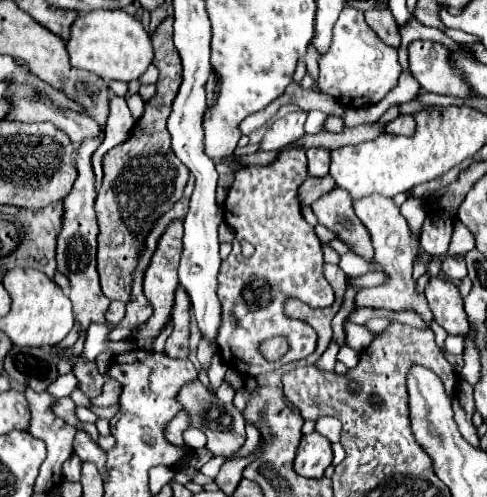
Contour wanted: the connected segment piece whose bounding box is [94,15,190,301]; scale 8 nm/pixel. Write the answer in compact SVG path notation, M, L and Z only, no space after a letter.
M168 15L158 29L152 33L154 43L154 65L158 69L156 95L146 103L144 115L132 129L132 135L126 143L116 145L104 157L104 181L96 197L96 215L98 215L98 273L102 293L108 299L130 301L132 291L132 273L138 265L140 255L144 253L144 241L152 231L154 223L174 207L182 197L190 171L176 159L170 147L170 135L166 129L166 119L170 115L172 99L180 87L182 65L180 55L172 41L172 23L174 17Z

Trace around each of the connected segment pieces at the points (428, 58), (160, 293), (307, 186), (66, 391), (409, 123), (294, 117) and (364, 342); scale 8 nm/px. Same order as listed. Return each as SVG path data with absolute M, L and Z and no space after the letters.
M412 41L408 45L408 65L424 91L468 97L460 75L448 67L448 47L436 41Z
M176 221L176 223L170 223L166 233L162 235L162 239L158 243L158 249L156 249L156 253L152 257L152 263L146 269L146 275L144 275L144 295L152 303L154 315L148 319L148 323L142 329L139 329L131 339L127 340L135 343L138 347L142 347L142 349L153 350L154 339L158 337L160 329L168 323L168 317L170 317L172 305L174 305L174 291L178 287L176 267L178 267L180 255L182 255L182 225L180 225L180 221Z
M330 175L316 179L316 177L308 177L302 185L300 185L300 201L302 205L312 205L316 199L320 199L322 195L330 193L336 187L334 179Z
M68 373L68 375L60 375L60 377L58 377L58 379L52 383L52 387L48 387L48 393L50 393L52 397L60 399L60 397L70 395L70 393L72 393L76 387L78 387L76 377L74 377L72 373Z
M398 115L394 121L390 121L386 127L384 127L384 133L388 135L414 135L416 131L416 121L412 115Z
M296 111L288 113L286 117L278 119L274 125L270 125L264 133L264 139L260 141L262 151L280 151L288 147L290 143L298 141L304 135L304 121L306 121L306 111Z
M346 323L344 325L344 331L346 331L346 345L350 345L352 349L356 351L362 351L364 347L368 347L368 343L372 343L372 339L376 335L372 335L368 331L366 325L354 325L354 323Z

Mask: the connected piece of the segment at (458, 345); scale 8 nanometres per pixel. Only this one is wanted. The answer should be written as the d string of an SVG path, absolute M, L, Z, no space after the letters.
M448 335L446 339L446 349L450 353L464 353L464 337L462 335Z

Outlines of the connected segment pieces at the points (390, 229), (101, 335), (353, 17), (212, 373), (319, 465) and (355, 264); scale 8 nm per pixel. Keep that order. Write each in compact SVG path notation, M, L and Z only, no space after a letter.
M368 195L368 197L362 197L362 199L354 201L354 211L372 235L372 245L374 245L374 251L376 251L374 261L382 267L382 271L388 277L378 287L368 287L368 289L358 291L356 297L354 297L354 305L356 307L384 307L384 309L394 309L394 311L410 309L410 311L418 313L422 317L422 321L430 327L434 315L428 309L426 297L422 293L416 293L416 281L412 279L412 261L414 261L416 251L418 251L418 239L412 237L412 233L408 229L408 223L402 217L400 209L388 197Z
M92 323L88 327L88 337L84 343L84 357L96 359L104 351L112 351L114 355L118 355L132 349L133 345L129 342L127 344L125 341L110 341L108 333L110 333L110 327L106 323Z
M344 7L332 27L334 41L328 55L320 57L320 87L324 93L336 97L346 107L362 107L378 103L386 93L396 87L400 77L400 63L396 49L384 45L366 25L360 9Z
M215 354L212 358L211 366L208 371L208 378L210 380L209 391L216 393L217 388L222 384L228 365L224 363L220 354Z
M316 431L304 435L296 451L294 471L302 477L324 477L324 469L330 463L332 463L330 441Z
M346 253L340 257L340 269L348 275L348 277L358 277L358 275L364 275L368 271L376 271L378 265L376 263L366 263L364 259L360 259L356 253Z

